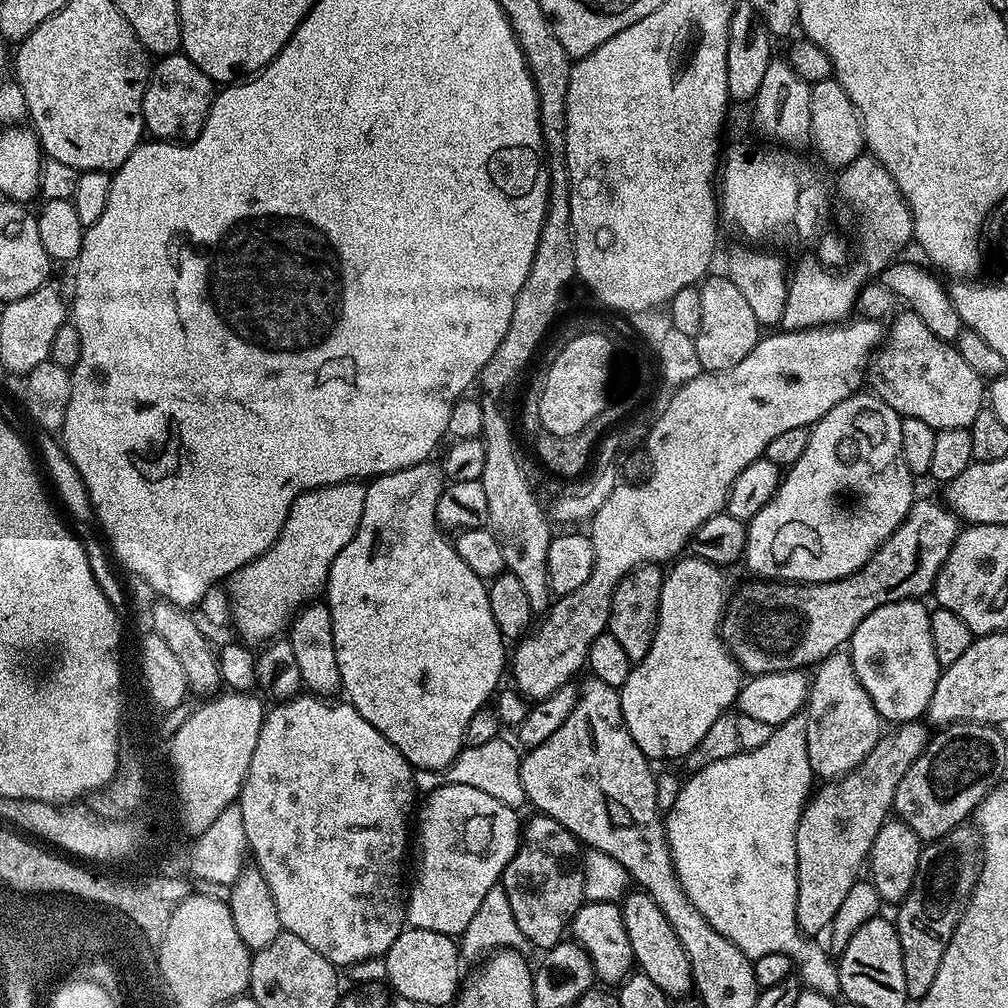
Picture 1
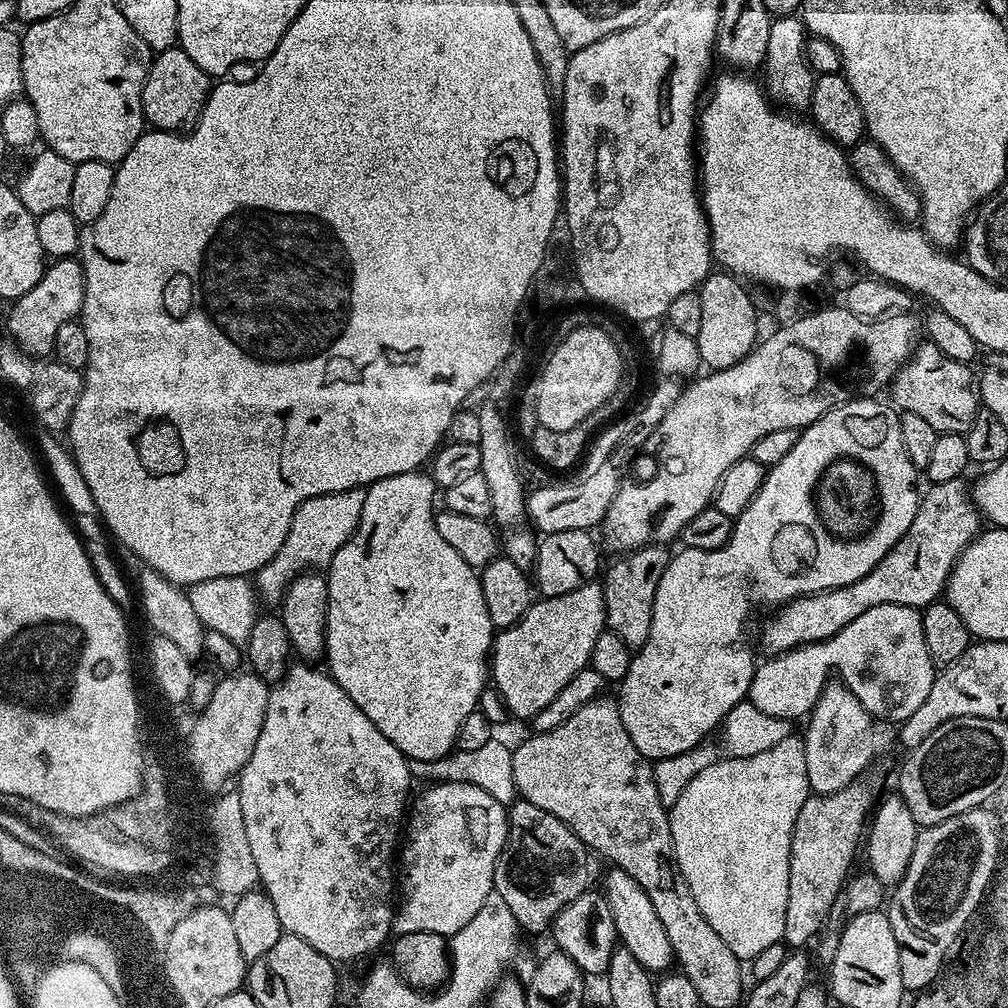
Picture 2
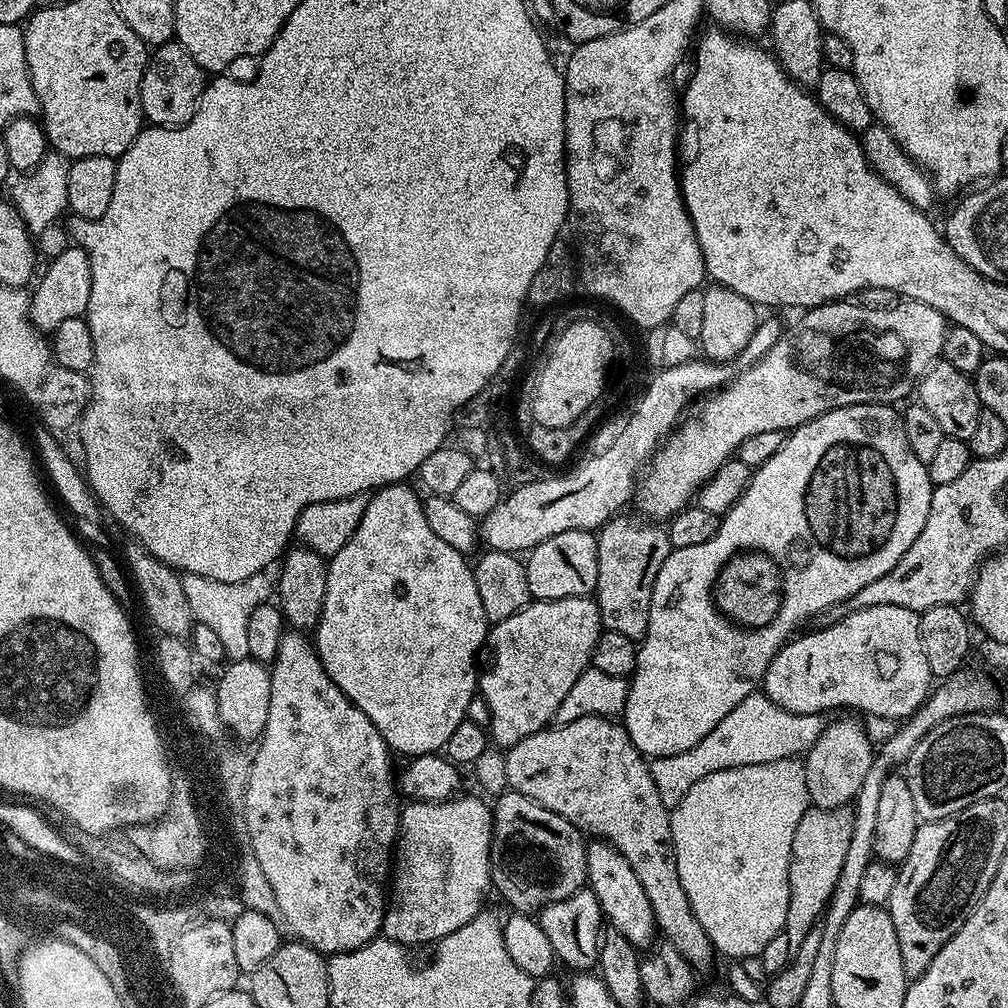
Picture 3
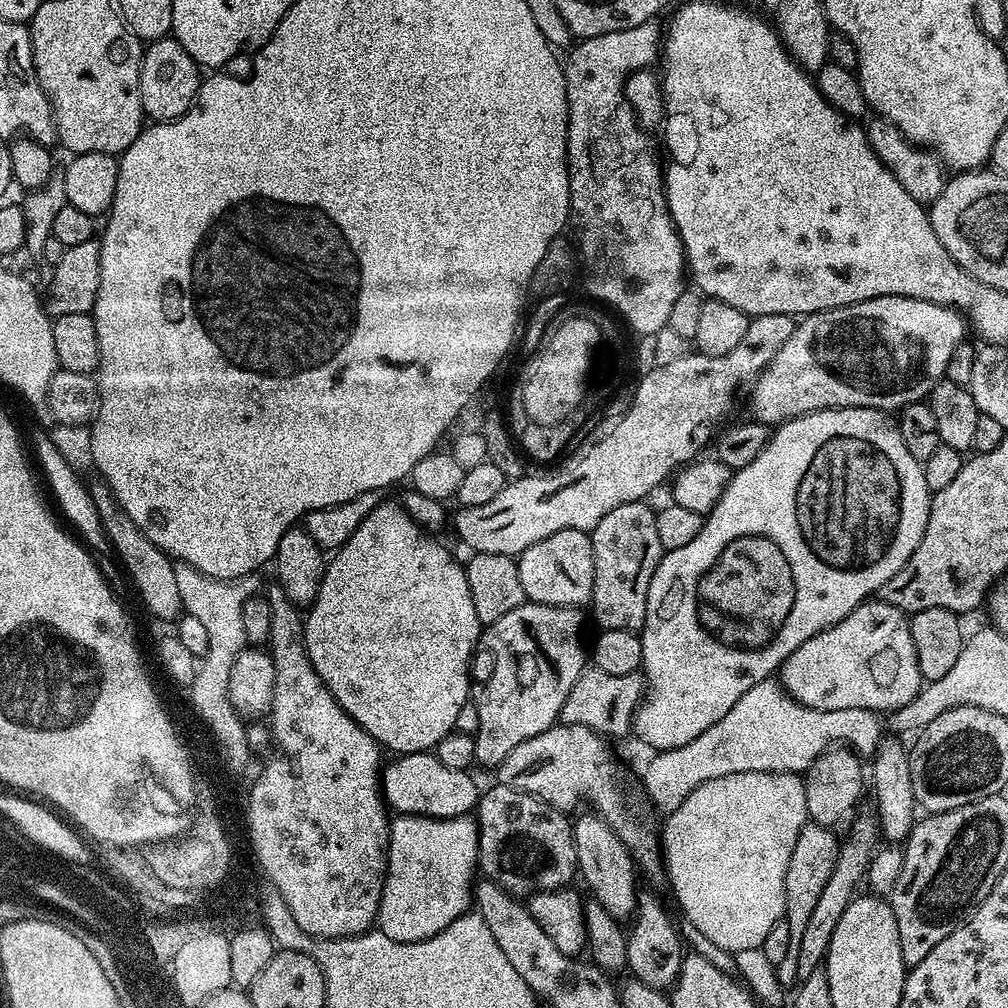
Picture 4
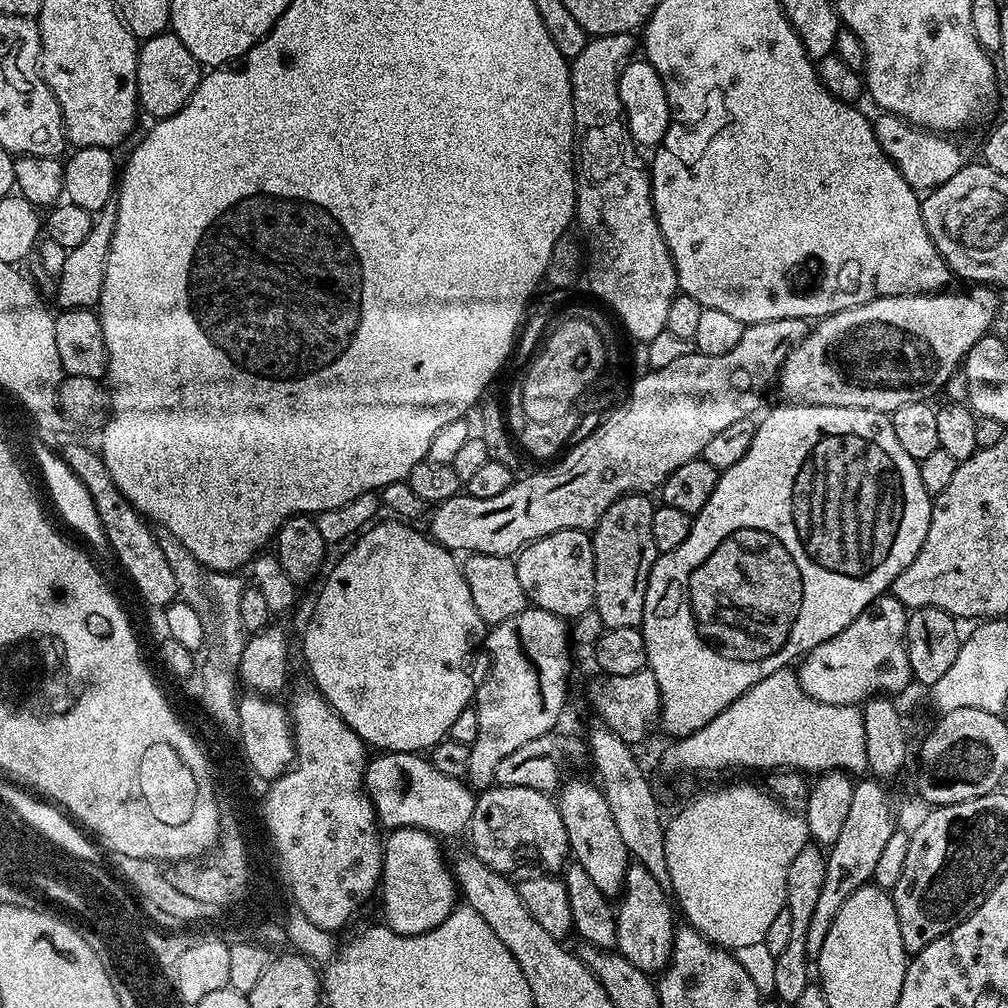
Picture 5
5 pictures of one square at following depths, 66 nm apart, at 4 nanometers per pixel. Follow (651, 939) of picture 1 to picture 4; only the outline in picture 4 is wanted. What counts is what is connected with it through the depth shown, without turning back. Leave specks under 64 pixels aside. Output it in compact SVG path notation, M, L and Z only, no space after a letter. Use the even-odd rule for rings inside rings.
M587 814L588 816L575 817L572 820L572 833L574 834L574 850L576 851L576 867L581 881L584 880L591 891L591 897L600 903L612 917L619 920L629 919L636 910L639 889L636 888L638 877L632 855L628 853L627 846L620 841L618 834L606 823L601 816Z

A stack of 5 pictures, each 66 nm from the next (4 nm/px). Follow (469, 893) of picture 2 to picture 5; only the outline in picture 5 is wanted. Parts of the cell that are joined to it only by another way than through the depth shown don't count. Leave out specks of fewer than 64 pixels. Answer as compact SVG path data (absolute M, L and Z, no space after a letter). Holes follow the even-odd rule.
M418 827L391 829L384 840L380 883L385 927L403 936L417 936L441 925L458 902L458 889L437 837Z

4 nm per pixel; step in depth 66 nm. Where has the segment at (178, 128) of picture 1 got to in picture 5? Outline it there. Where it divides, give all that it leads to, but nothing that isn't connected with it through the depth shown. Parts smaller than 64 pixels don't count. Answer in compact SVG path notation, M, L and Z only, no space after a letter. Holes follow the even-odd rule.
M165 30L154 38L143 41L136 53L136 99L156 120L165 120L188 105L188 99L200 84L202 65L182 46L175 32Z

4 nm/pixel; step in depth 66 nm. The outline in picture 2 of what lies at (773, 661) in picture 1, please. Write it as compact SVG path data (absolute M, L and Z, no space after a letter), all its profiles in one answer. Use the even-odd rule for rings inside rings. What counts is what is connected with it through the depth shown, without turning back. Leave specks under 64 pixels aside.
M963 479L950 482L929 483L921 495L918 514L910 522L910 530L866 574L850 586L835 588L829 592L817 592L810 596L798 596L787 604L775 609L772 621L760 632L760 644L765 653L779 654L798 648L801 644L822 642L842 626L850 626L858 614L874 610L874 606L897 604L923 610L929 604L937 603L945 595L948 575L952 572L956 559L966 550L966 546L982 531L982 517L972 503L969 485Z

